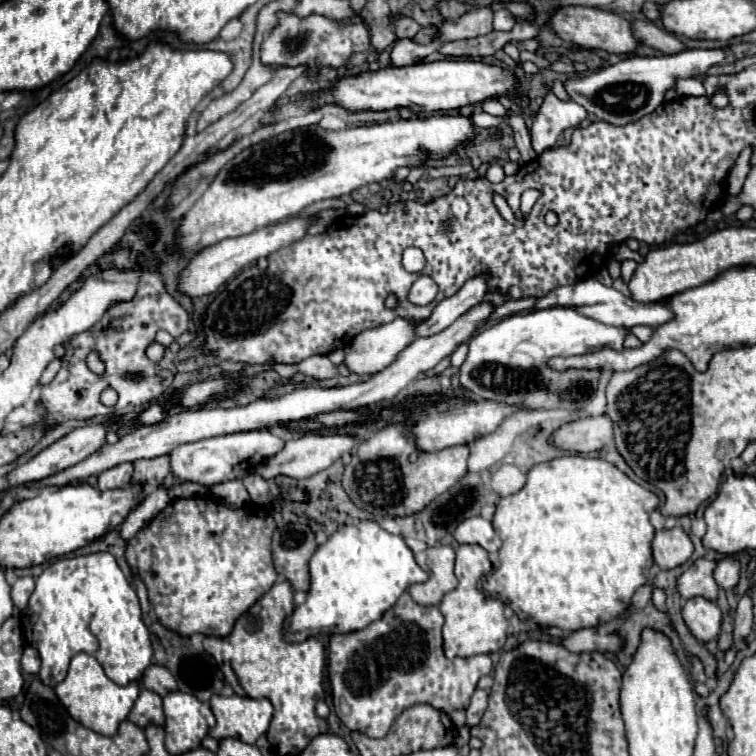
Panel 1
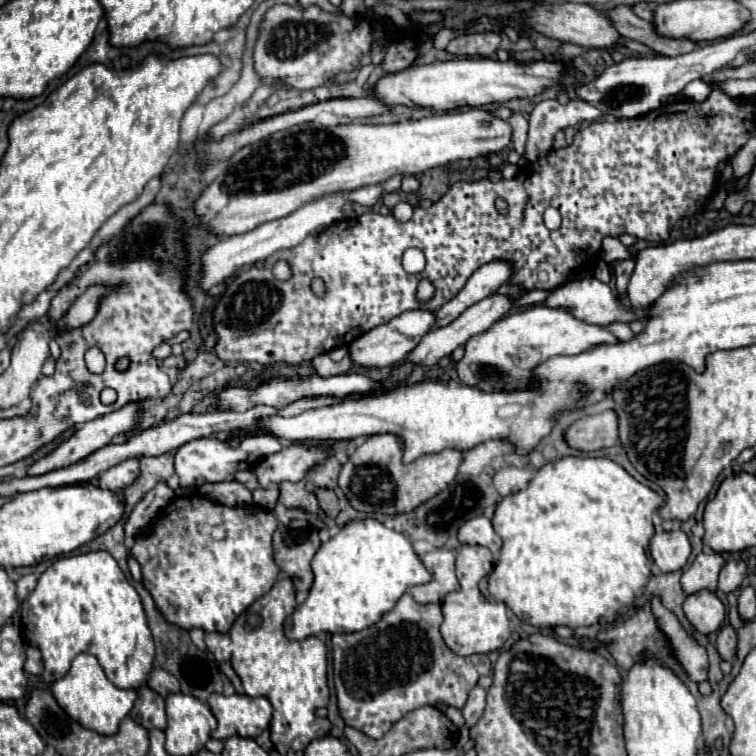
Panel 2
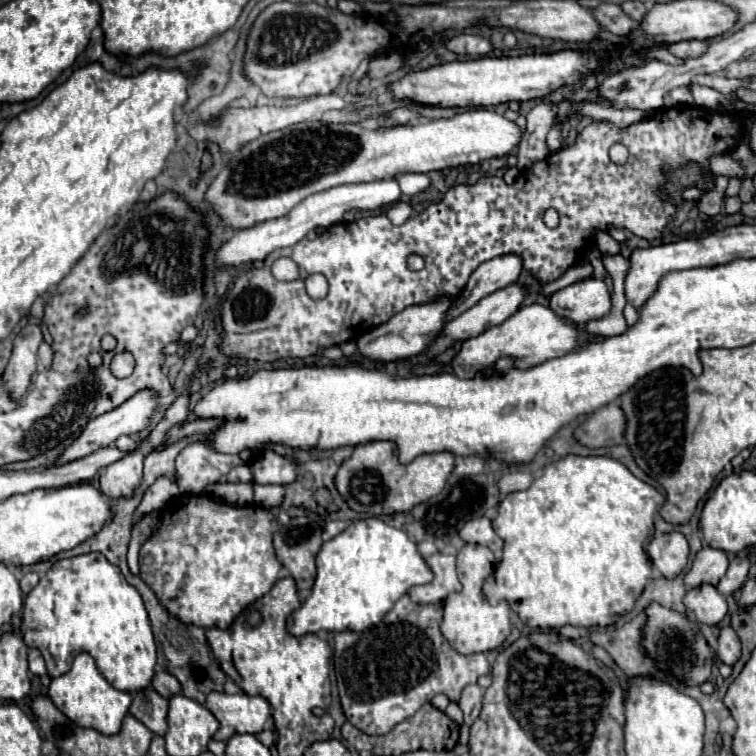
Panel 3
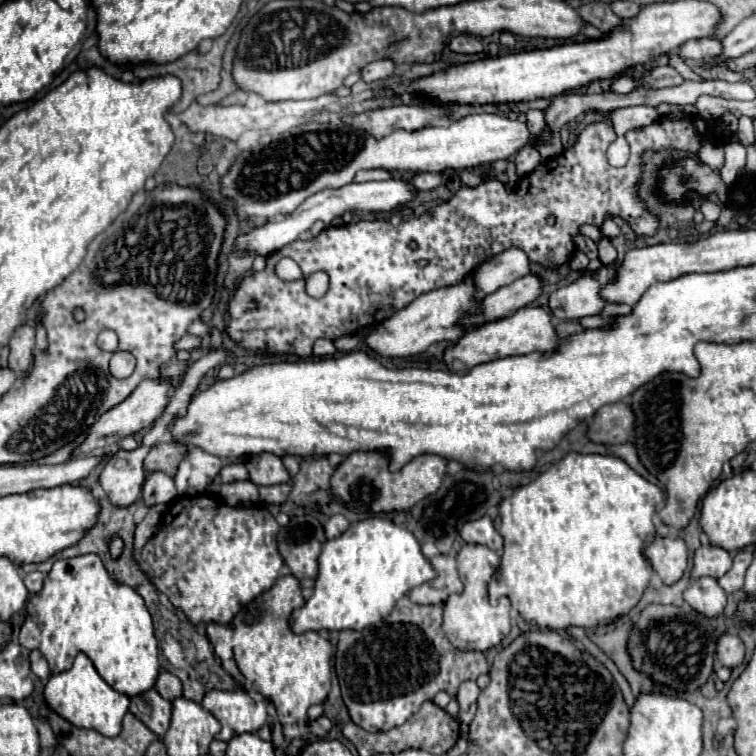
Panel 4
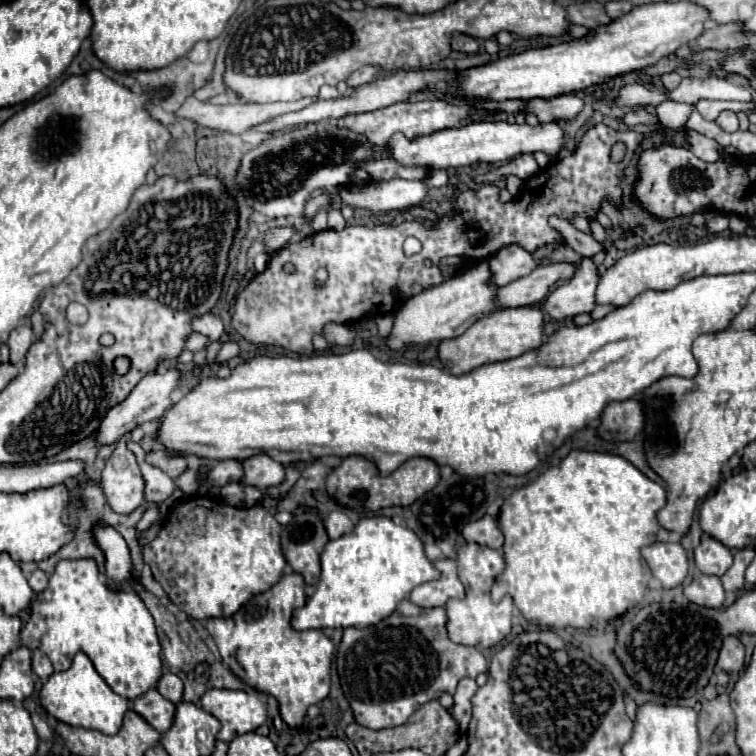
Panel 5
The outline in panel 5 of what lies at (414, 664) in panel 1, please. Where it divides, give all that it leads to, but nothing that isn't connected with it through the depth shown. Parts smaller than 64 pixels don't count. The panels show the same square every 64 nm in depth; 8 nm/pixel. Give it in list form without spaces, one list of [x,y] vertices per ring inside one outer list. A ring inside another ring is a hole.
[[[440,606],[420,608],[420,612],[414,616],[394,612],[380,624],[368,628],[346,628],[338,648],[336,668],[344,696],[350,702],[356,722],[372,730],[382,730],[404,724],[412,716],[412,712],[416,712],[416,708],[430,700],[436,700],[442,692],[454,694],[456,684],[462,678],[476,678],[478,674],[488,672],[488,662],[478,648],[450,642],[446,634],[446,612]]]

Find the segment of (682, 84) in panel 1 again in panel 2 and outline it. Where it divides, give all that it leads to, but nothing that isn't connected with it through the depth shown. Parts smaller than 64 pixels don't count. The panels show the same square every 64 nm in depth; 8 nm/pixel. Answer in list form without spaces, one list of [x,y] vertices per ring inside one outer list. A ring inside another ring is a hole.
[[[692,80],[692,84],[686,84],[682,92],[684,92],[686,98],[696,100],[696,102],[702,102],[710,94],[710,84],[706,84],[704,80]]]

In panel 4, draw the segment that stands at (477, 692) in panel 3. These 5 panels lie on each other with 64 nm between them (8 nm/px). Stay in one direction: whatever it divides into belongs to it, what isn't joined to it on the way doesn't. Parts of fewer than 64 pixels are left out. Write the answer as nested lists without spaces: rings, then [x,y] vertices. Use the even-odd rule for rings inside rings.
[[[464,682],[456,694],[456,700],[460,704],[460,722],[470,724],[476,716],[476,700],[480,696],[480,688],[476,682]]]

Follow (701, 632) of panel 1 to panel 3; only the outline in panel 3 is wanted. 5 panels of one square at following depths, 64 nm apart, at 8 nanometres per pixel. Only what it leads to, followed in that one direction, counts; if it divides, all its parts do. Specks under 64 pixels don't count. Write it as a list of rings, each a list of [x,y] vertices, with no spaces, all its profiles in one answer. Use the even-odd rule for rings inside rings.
[[[702,584],[698,588],[688,590],[684,596],[684,606],[694,612],[700,624],[708,624],[708,626],[718,624],[728,612],[726,598],[710,584]]]

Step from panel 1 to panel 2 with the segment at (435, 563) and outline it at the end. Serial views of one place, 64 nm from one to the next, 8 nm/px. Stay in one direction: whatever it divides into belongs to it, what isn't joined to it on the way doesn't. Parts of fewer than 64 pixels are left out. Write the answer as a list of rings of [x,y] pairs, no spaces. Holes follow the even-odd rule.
[[[436,548],[428,554],[422,554],[420,560],[424,568],[432,574],[432,580],[410,588],[410,594],[418,604],[440,604],[448,592],[458,590],[452,550]]]

